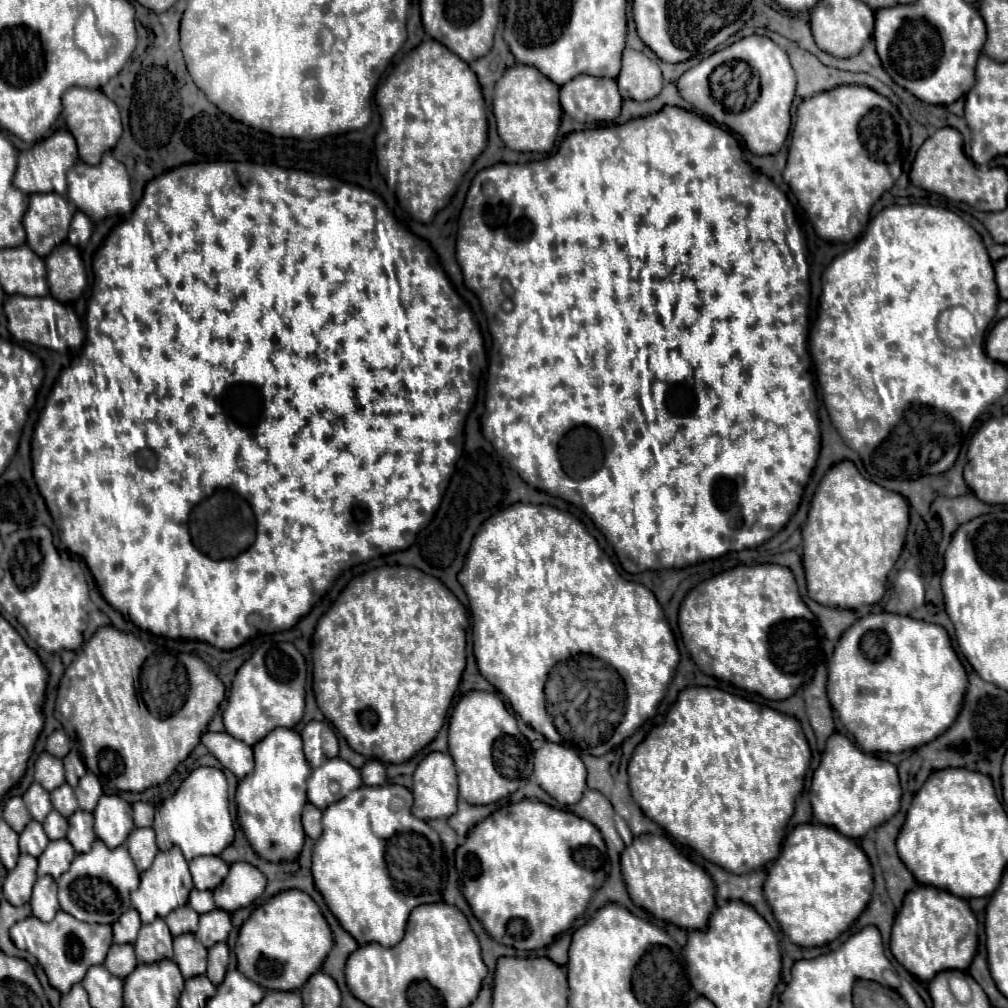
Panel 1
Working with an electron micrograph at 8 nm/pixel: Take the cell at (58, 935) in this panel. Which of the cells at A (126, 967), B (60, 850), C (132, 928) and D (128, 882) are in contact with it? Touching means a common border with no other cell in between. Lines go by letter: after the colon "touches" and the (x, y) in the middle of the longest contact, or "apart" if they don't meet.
A: touches (106, 954)
B: apart
C: touches (112, 933)
D: touches (83, 921)

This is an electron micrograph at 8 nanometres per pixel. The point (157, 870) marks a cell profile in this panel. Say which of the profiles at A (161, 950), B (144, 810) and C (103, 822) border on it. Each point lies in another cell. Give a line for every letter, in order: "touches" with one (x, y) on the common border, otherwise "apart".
A: touches (153, 920)
B: apart
C: apart

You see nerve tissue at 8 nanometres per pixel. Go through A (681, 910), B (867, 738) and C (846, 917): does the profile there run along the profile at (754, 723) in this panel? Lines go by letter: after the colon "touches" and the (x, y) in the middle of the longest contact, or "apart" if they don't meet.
A: touches (670, 837)
B: apart
C: touches (780, 849)

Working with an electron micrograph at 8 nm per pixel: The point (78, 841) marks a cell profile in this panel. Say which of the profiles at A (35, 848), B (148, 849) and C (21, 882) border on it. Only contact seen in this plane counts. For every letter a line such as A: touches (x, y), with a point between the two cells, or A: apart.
A: apart
B: apart
C: apart

